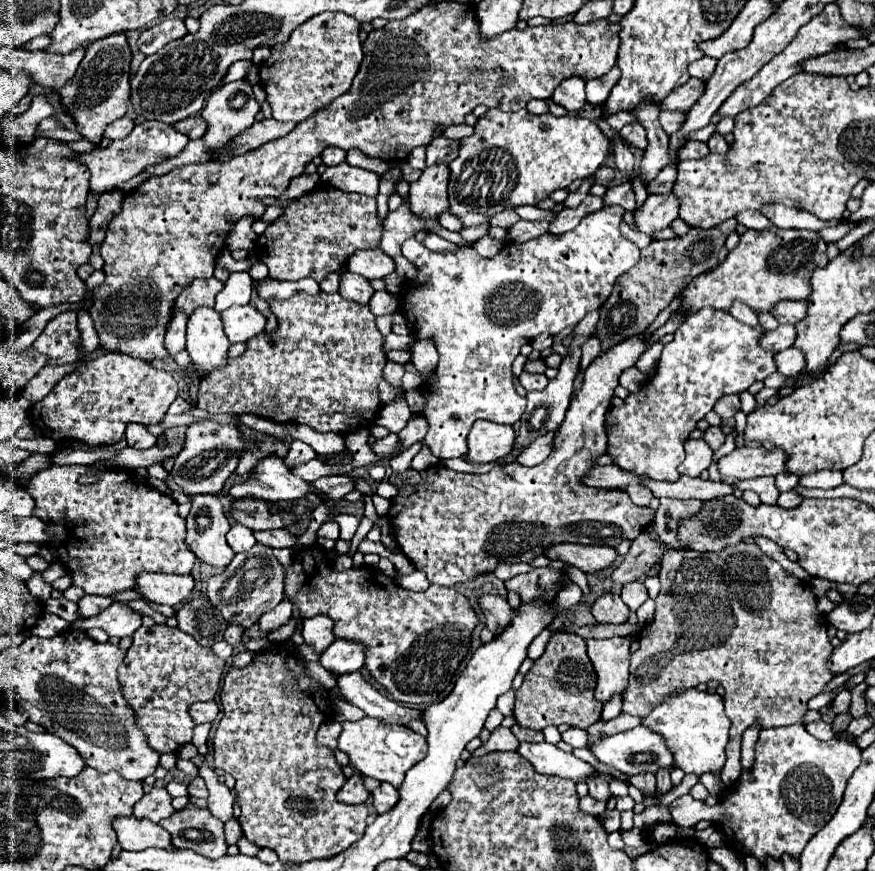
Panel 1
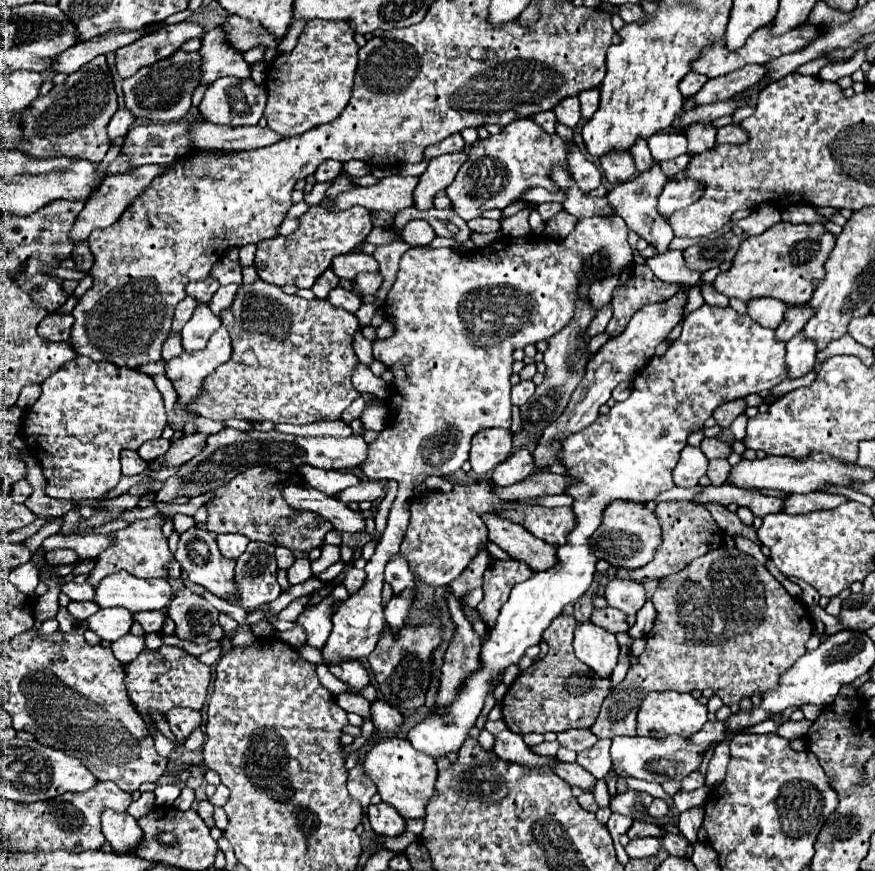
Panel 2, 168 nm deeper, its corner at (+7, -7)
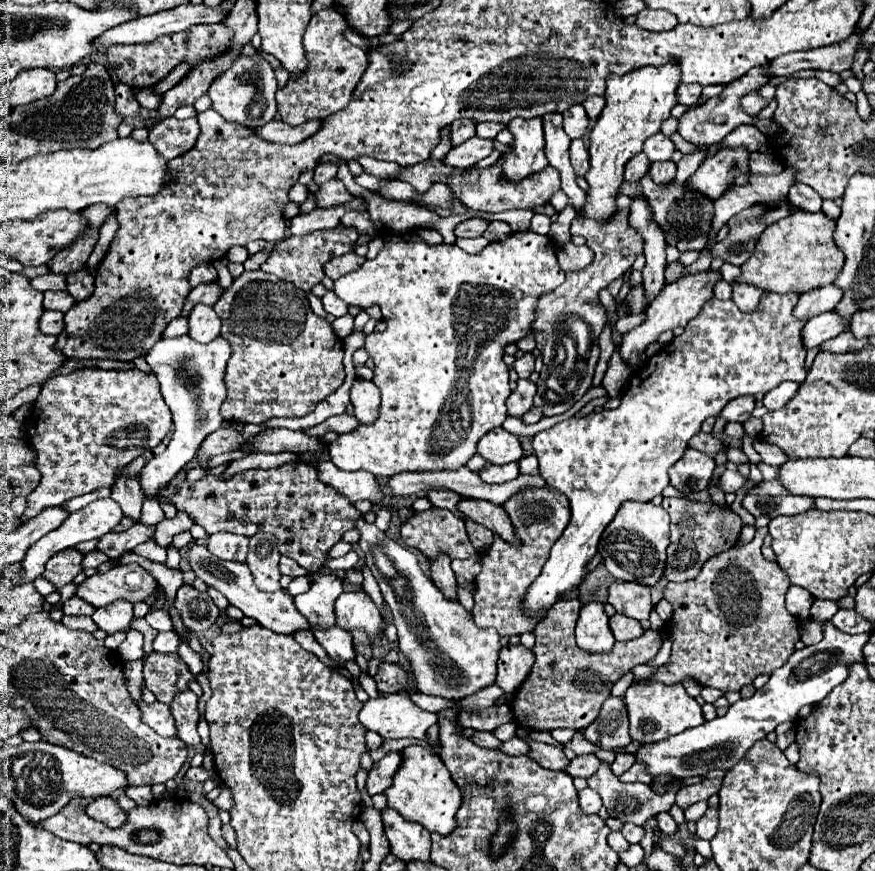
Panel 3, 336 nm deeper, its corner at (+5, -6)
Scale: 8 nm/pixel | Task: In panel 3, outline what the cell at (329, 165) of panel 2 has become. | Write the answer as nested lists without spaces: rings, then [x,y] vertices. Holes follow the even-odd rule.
[[[324,162],[324,164],[318,164],[316,170],[314,170],[314,182],[320,184],[320,182],[328,182],[330,178],[336,176],[336,170],[338,166],[334,162]]]

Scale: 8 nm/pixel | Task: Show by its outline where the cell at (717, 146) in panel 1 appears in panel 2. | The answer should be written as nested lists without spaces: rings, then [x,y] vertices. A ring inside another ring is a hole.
[[[696,123],[696,127],[688,127],[686,137],[688,137],[688,153],[696,155],[714,147],[716,129],[706,123]]]

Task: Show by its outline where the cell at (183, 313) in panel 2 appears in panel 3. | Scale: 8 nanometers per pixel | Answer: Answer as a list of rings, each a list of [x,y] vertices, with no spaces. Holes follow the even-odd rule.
[[[208,282],[208,284],[200,284],[196,288],[192,288],[192,292],[188,294],[186,306],[184,306],[184,316],[188,316],[188,310],[198,304],[198,302],[210,302],[210,306],[214,306],[218,302],[218,298],[222,296],[222,286],[218,282]]]

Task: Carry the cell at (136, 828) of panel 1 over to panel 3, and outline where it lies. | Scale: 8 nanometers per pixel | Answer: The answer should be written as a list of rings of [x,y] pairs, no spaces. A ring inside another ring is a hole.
[[[102,796],[102,798],[92,800],[92,802],[84,808],[84,812],[86,812],[90,818],[94,818],[94,820],[106,824],[108,828],[118,828],[118,826],[122,826],[122,824],[126,822],[126,812],[124,812],[124,810],[116,804],[116,800],[110,798],[110,796]]]

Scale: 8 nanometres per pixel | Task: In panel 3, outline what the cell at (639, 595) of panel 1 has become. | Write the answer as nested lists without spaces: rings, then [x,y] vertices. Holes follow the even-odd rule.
[[[614,582],[608,590],[608,604],[614,606],[618,614],[630,616],[634,620],[648,620],[650,610],[650,588],[638,582]]]

